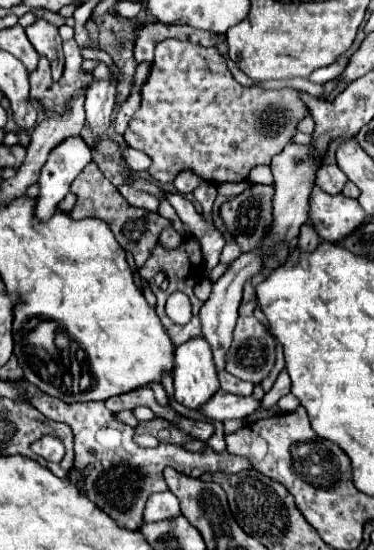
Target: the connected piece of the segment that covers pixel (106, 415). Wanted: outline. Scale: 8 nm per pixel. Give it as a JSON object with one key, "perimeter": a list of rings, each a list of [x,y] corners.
{"perimeter":[[[26,386],[30,396],[30,404],[40,410],[46,418],[66,422],[72,432],[80,432],[80,458],[76,458],[76,468],[86,470],[84,486],[88,498],[96,502],[100,510],[104,510],[118,526],[128,530],[138,530],[142,520],[144,502],[150,492],[164,492],[168,490],[162,470],[166,466],[174,466],[178,472],[200,478],[206,472],[226,472],[234,474],[244,468],[250,468],[250,462],[240,456],[232,456],[228,452],[214,452],[210,446],[204,452],[188,452],[182,446],[174,444],[158,444],[156,448],[140,448],[132,442],[134,428],[128,424],[118,422],[110,410],[106,410],[104,402],[80,402],[80,404],[66,404],[58,398],[52,398],[40,392],[36,386]]]}

